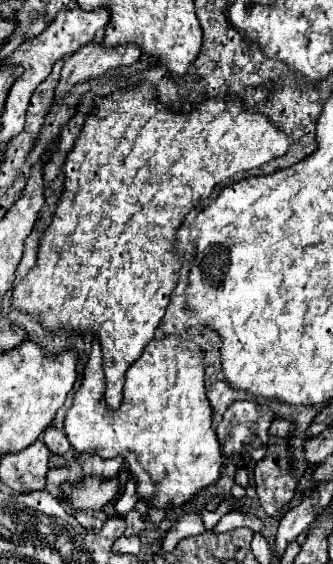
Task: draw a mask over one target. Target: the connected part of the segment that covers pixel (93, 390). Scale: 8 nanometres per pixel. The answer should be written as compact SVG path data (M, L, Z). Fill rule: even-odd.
M176 335L152 339L144 353L126 371L124 399L120 409L108 409L104 401L104 371L102 371L102 350L98 337L92 339L92 351L84 367L84 379L80 389L74 393L74 403L66 413L64 431L76 453L96 453L100 457L122 455L130 467L132 477L138 483L138 495L154 507L168 509L186 503L200 489L212 485L218 479L218 459L222 467L220 443L212 429L212 409L204 391L204 355L192 341L184 341Z

